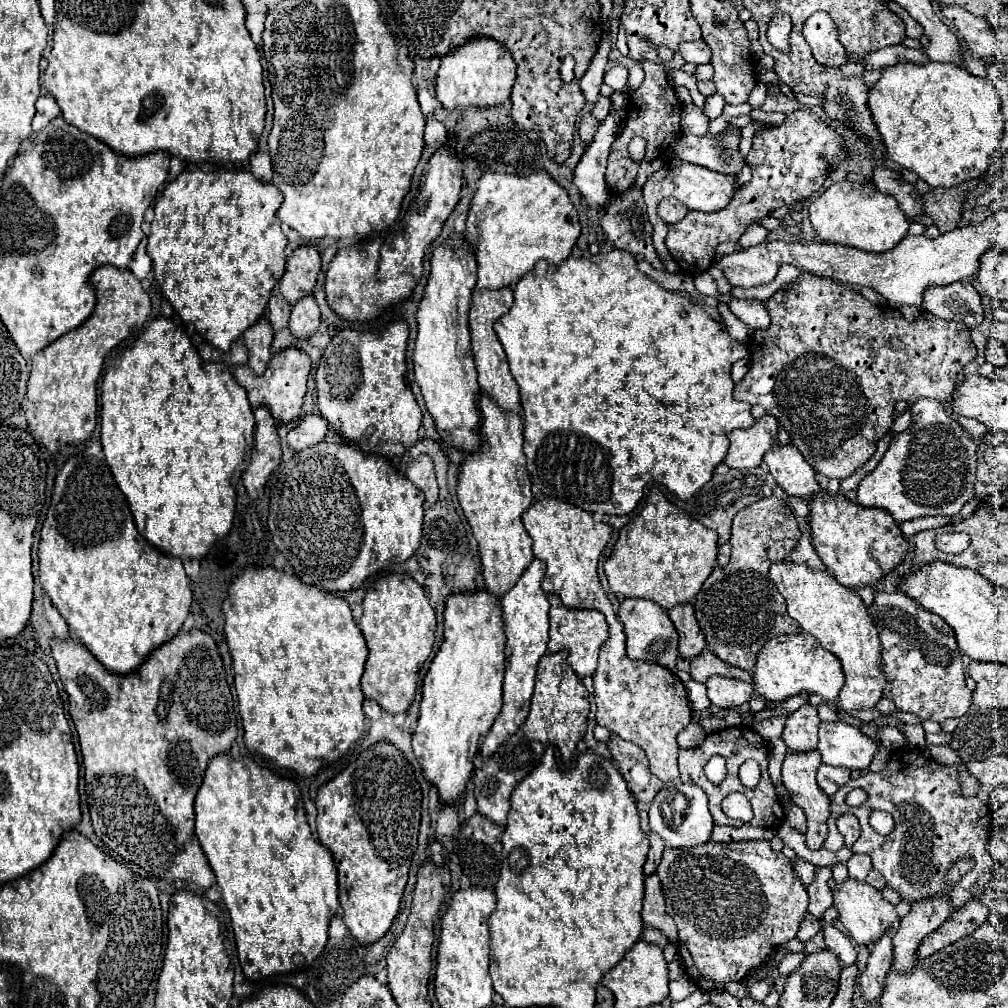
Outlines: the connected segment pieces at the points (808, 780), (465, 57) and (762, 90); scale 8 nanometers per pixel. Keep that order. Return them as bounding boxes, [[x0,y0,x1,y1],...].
[[782,750,830,850],[436,38,516,110],[748,83,767,108]]

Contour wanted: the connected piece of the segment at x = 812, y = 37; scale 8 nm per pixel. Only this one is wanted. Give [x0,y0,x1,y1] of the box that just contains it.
[802,12,846,65]

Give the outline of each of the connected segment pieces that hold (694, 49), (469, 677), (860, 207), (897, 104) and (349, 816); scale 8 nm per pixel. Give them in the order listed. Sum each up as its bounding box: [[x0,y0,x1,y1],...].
[[678,40,712,64],[412,590,504,806],[808,180,908,252],[868,62,1002,188],[316,742,422,946]]

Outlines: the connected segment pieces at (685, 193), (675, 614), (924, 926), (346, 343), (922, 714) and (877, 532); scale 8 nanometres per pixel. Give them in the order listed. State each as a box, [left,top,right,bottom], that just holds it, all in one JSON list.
[[644,158,742,272],[668,604,706,660],[892,898,952,974],[316,318,420,458],[868,592,972,724],[810,494,910,590]]

